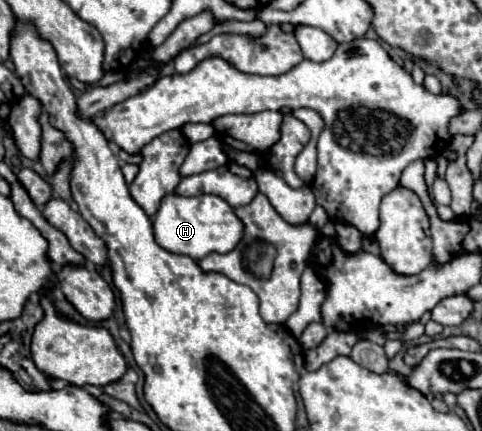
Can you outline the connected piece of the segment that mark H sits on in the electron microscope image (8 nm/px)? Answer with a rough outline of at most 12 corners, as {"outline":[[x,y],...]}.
{"outline":[[167,195],[157,243],[195,261],[229,253],[243,223],[217,195]]}

